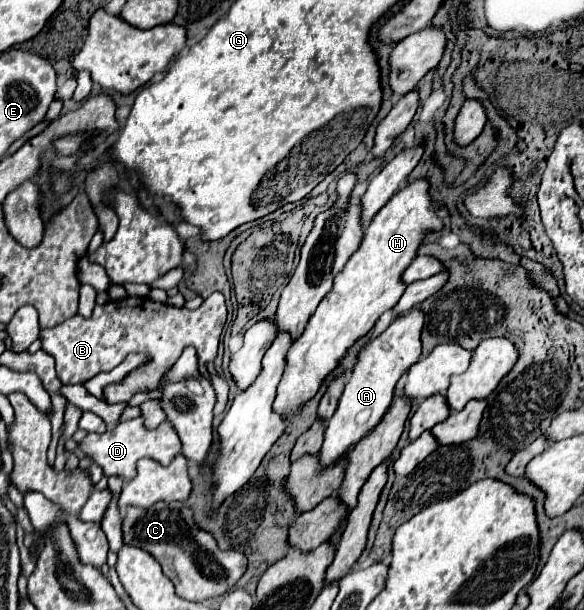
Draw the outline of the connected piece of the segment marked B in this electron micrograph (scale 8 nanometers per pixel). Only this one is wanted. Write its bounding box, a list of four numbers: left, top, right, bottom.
[42,291,226,403]

